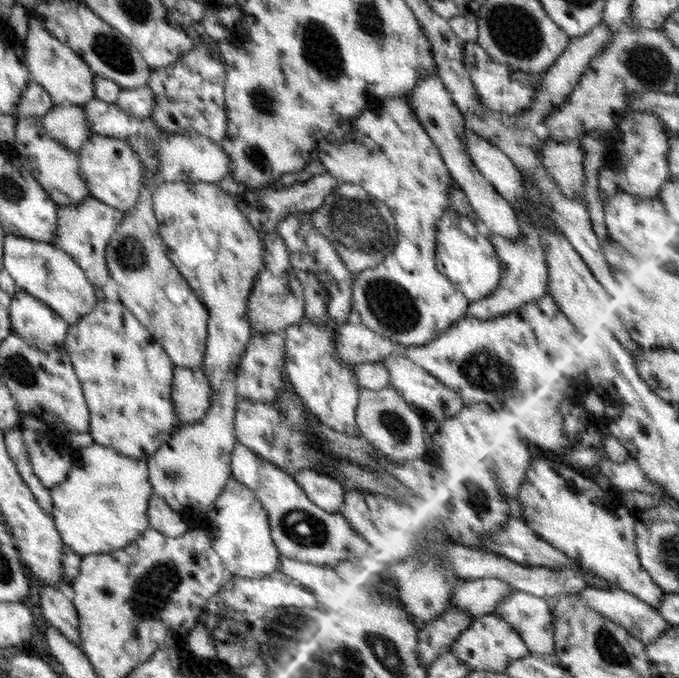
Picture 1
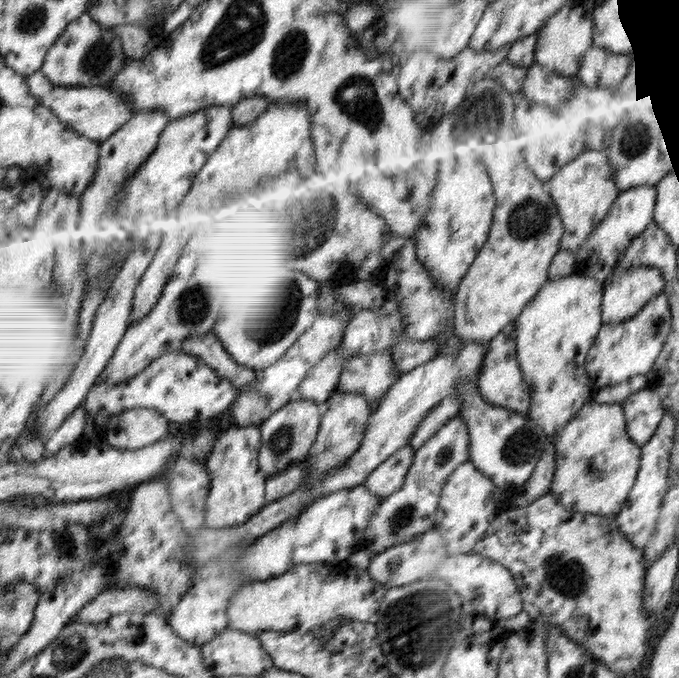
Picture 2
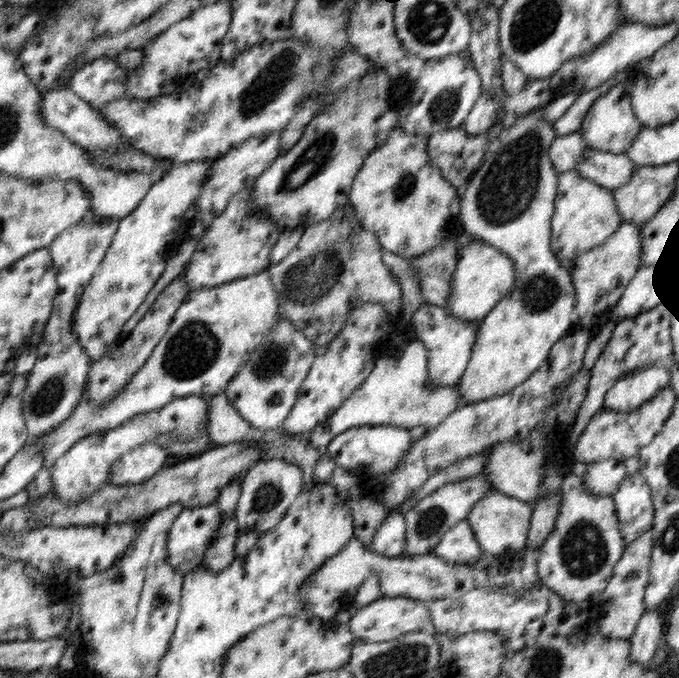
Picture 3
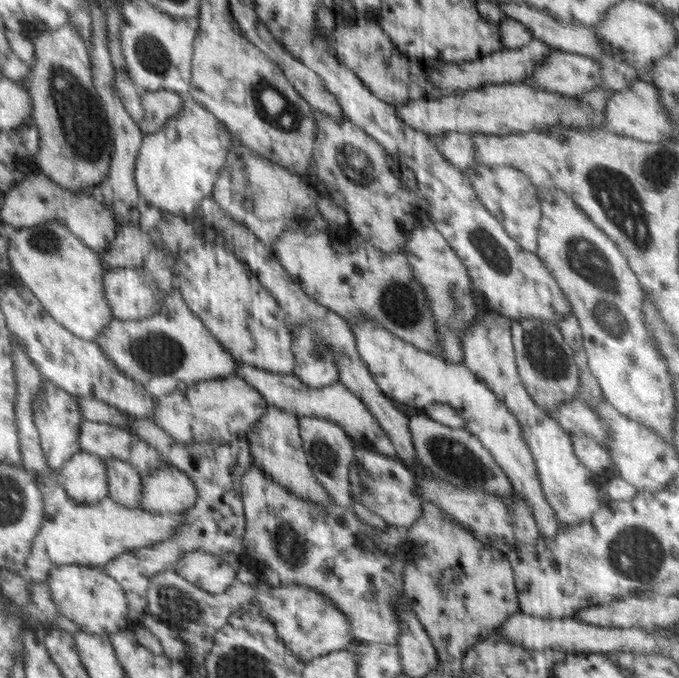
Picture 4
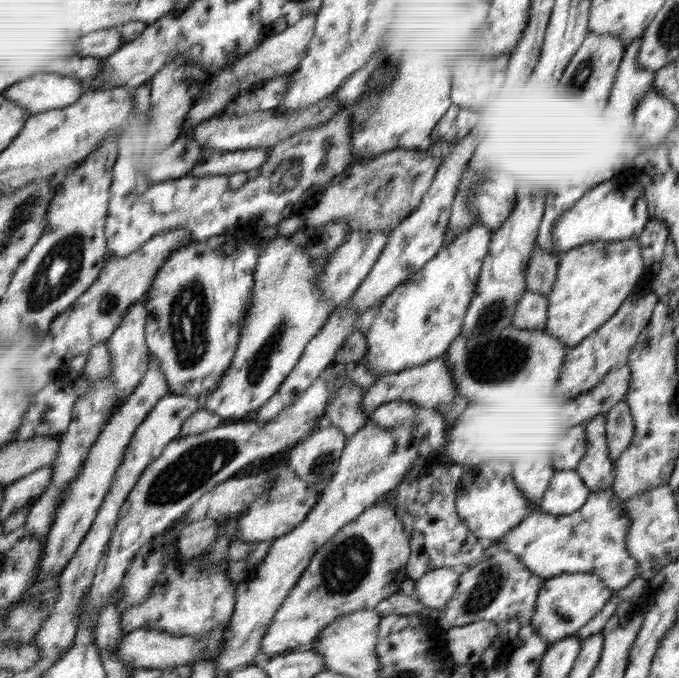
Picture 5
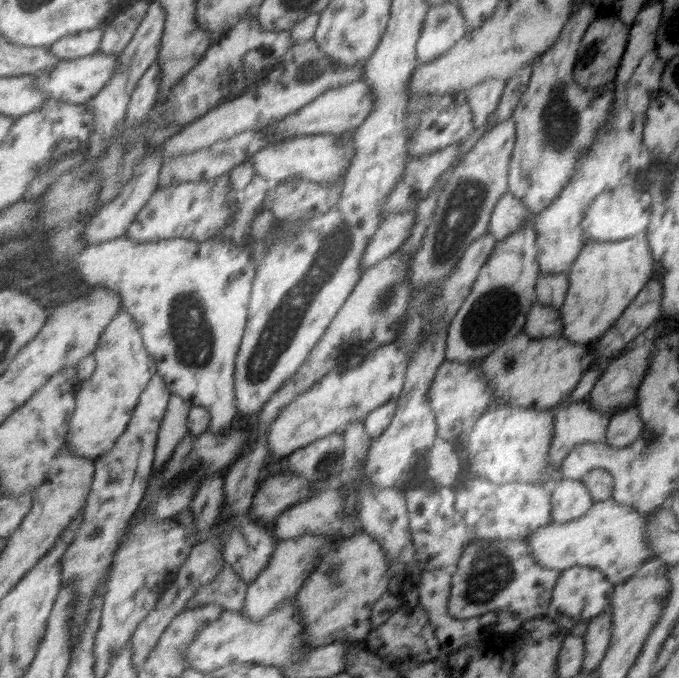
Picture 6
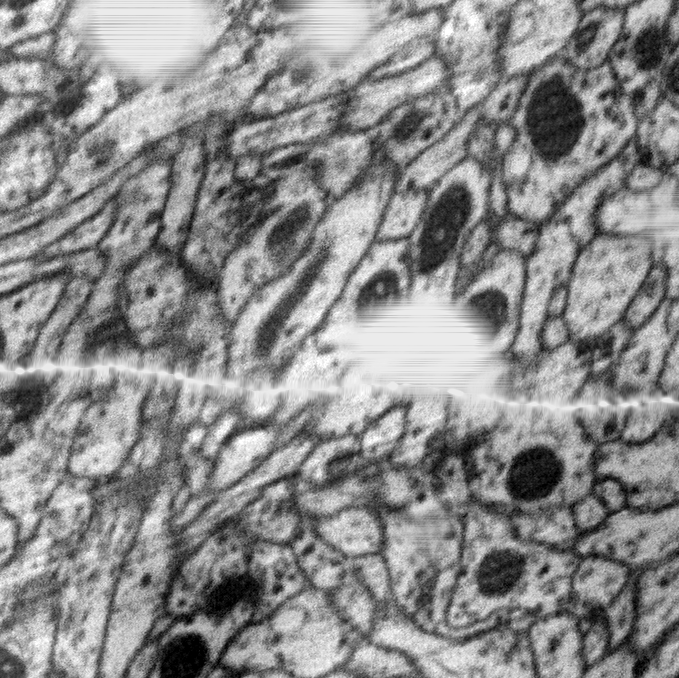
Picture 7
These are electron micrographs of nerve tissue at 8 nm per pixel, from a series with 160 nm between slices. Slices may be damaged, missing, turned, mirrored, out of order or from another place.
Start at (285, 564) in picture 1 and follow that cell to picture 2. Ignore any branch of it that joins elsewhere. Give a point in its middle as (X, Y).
(407, 562)

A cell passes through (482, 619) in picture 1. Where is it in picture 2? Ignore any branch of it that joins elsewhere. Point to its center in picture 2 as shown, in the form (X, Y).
(231, 653)

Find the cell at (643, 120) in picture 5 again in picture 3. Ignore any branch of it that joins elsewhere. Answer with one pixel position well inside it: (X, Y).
(567, 150)

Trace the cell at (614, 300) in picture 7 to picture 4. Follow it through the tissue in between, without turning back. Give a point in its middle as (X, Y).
(68, 283)

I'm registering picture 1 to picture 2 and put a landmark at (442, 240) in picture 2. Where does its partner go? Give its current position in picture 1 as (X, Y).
(217, 262)

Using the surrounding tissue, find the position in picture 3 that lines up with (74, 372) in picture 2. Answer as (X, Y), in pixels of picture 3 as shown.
(70, 403)

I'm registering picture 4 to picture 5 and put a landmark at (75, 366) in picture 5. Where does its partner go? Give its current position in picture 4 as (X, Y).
(569, 354)

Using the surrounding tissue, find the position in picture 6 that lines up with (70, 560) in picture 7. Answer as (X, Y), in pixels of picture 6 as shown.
(60, 559)

